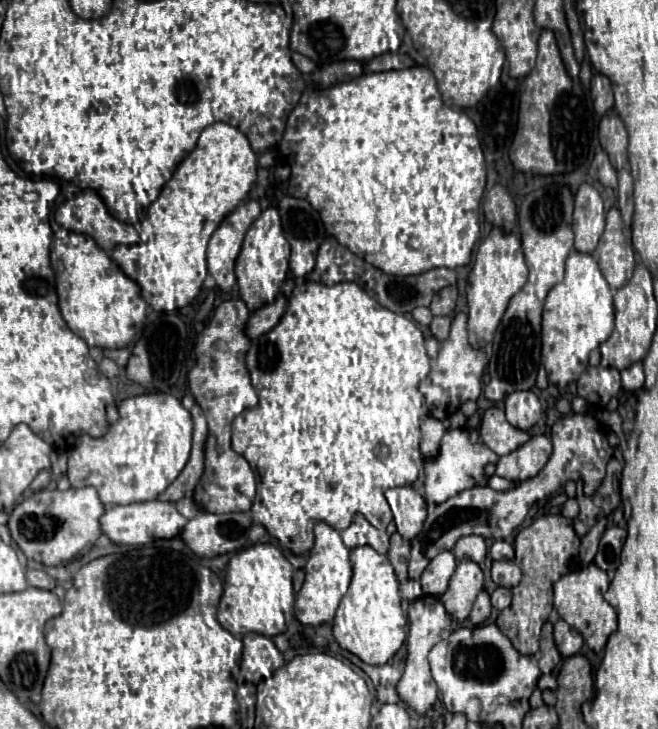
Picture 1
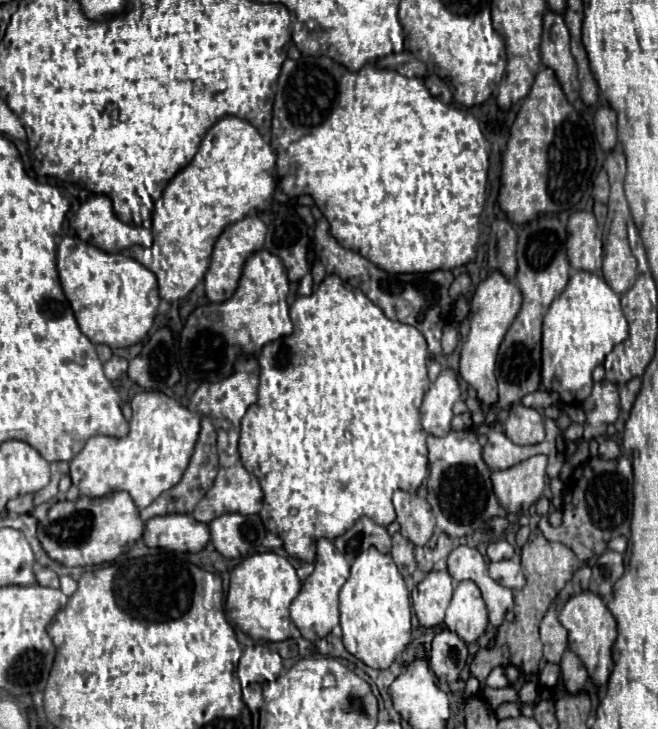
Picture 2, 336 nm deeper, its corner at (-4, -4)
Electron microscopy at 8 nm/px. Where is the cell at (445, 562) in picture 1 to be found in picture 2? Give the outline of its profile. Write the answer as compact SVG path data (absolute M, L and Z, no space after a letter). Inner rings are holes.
M446 570L428 572L412 590L412 606L420 626L432 628L444 622L444 612L452 600L452 578Z

